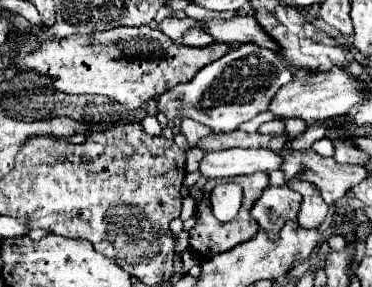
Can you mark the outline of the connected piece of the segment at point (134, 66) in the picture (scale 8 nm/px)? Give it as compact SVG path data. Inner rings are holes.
M154 24L148 26L118 26L96 34L94 38L68 36L60 40L46 40L38 50L16 60L20 70L34 70L54 78L54 86L66 94L102 94L120 102L126 110L136 110L148 100L160 98L164 90L176 82L192 80L208 62L222 58L230 46L210 44L204 48L190 48L172 42Z

